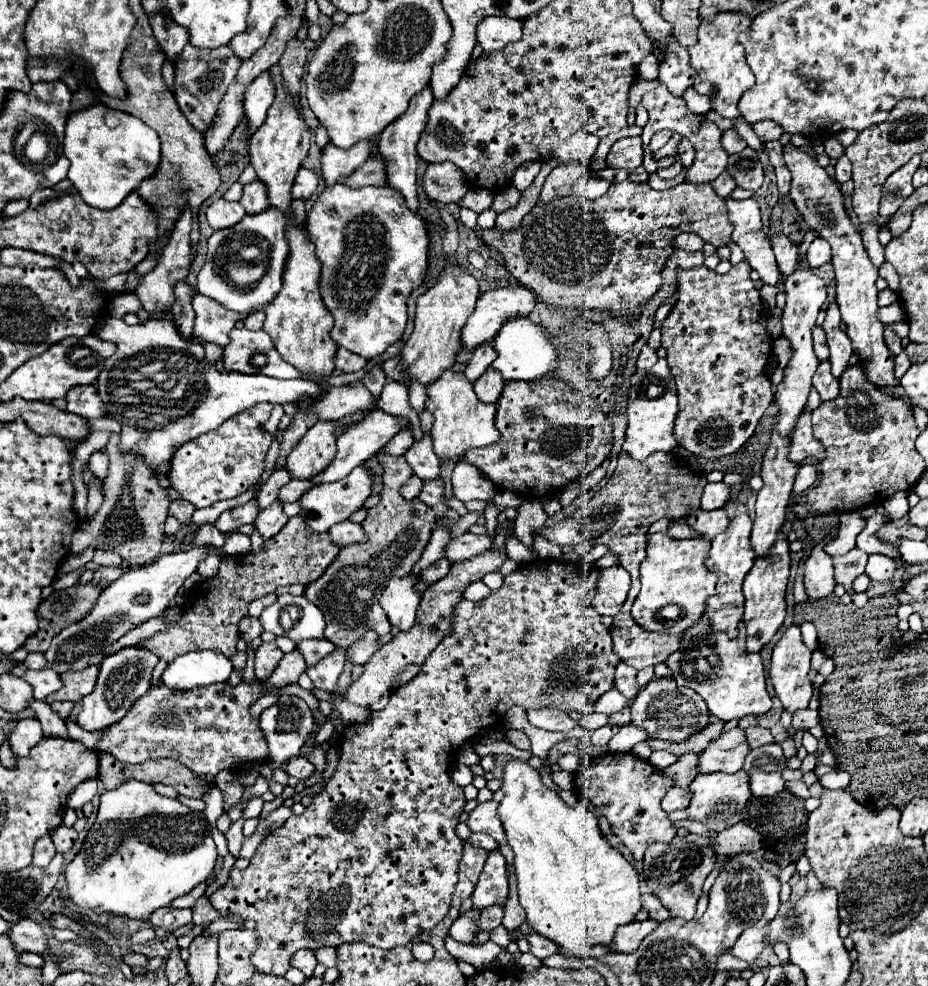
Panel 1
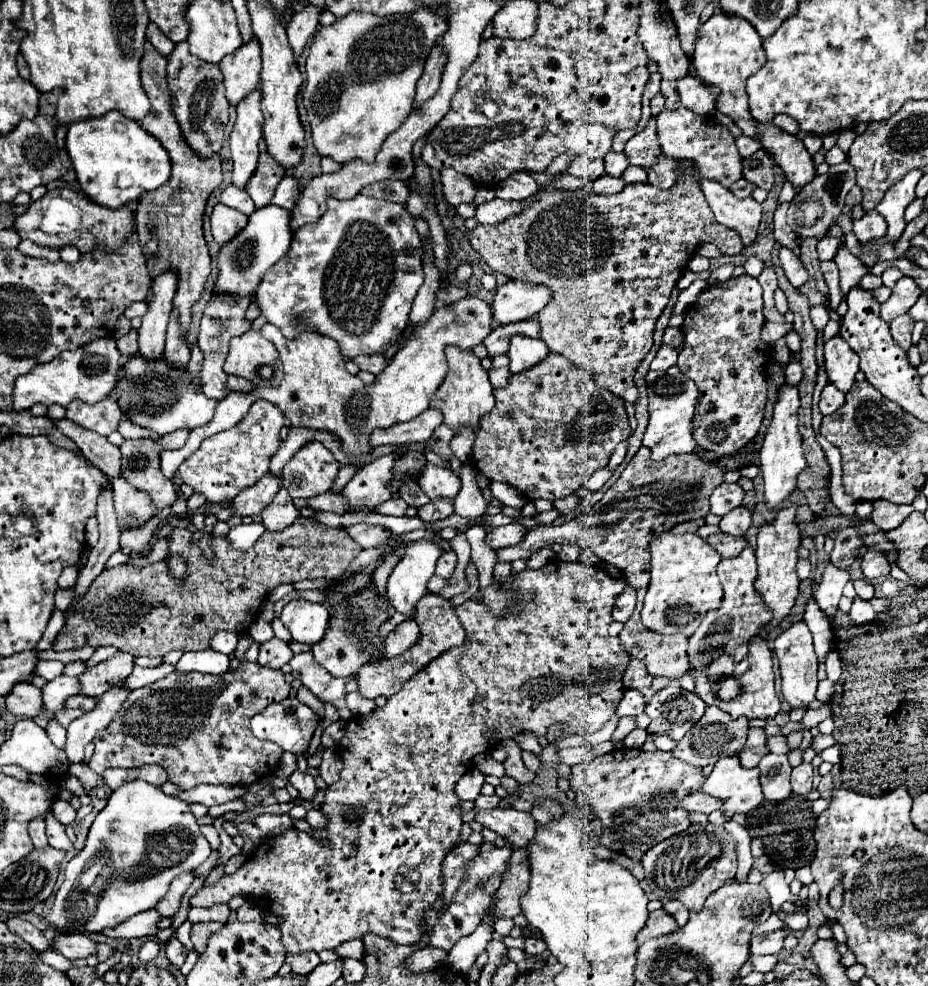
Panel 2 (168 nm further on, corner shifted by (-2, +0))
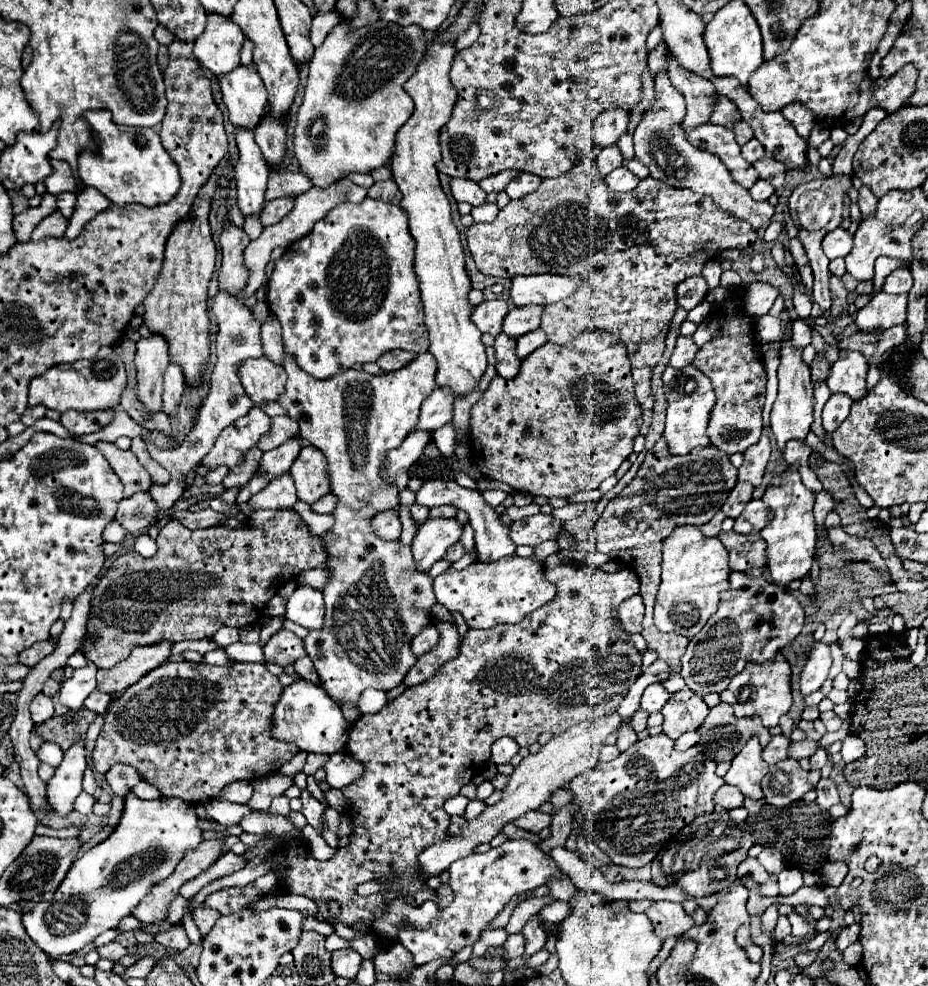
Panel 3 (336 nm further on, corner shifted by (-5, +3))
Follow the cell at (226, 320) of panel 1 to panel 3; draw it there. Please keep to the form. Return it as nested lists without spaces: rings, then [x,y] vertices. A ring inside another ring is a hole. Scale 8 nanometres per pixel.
[[[365,197],[361,203],[341,203],[337,205],[333,211],[329,211],[329,215],[325,215],[325,219],[317,221],[313,231],[309,235],[305,235],[303,239],[291,243],[283,257],[279,261],[275,261],[275,269],[269,281],[269,291],[267,291],[267,305],[271,309],[271,313],[277,315],[277,319],[281,321],[283,327],[283,345],[285,351],[295,355],[297,365],[307,371],[309,375],[317,377],[317,379],[327,379],[339,371],[345,371],[349,367],[353,367],[355,363],[367,363],[367,361],[377,361],[379,355],[383,355],[385,351],[391,349],[407,349],[413,353],[423,353],[429,347],[429,339],[427,339],[427,331],[423,325],[423,303],[421,303],[421,289],[419,289],[419,279],[413,271],[413,251],[415,251],[415,243],[413,237],[409,235],[409,215],[405,215],[405,211],[401,211],[399,205],[393,203],[385,203],[385,201],[375,201]]]

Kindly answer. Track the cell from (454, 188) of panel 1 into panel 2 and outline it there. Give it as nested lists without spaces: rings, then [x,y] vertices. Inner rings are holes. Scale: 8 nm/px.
[[[446,168],[440,172],[442,174],[442,186],[444,186],[444,196],[452,206],[458,204],[468,204],[476,196],[476,184],[466,178],[464,174],[458,174],[454,168]]]

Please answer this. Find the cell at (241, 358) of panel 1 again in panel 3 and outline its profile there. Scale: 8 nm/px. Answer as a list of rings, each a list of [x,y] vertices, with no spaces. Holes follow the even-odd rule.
[[[265,355],[261,359],[245,359],[237,373],[255,405],[261,405],[263,401],[277,401],[277,397],[285,391],[287,375],[283,365],[273,363]]]

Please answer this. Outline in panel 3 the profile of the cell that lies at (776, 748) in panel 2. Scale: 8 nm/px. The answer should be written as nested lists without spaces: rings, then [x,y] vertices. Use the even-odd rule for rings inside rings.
[[[809,739],[799,741],[799,743],[791,743],[789,745],[789,757],[793,757],[793,759],[811,757],[815,753],[815,749],[817,749],[817,743],[815,741],[809,741]]]

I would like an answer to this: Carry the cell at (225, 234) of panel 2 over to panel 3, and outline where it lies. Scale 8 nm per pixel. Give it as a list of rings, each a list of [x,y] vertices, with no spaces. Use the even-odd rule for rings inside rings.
[[[233,221],[225,223],[219,235],[221,245],[221,269],[219,269],[219,287],[227,291],[241,291],[247,281],[247,269],[243,265],[243,251],[249,245],[249,237],[243,227]]]

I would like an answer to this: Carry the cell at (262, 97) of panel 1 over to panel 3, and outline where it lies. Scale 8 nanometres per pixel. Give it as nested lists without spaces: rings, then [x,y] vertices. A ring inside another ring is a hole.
[[[235,127],[235,141],[239,147],[239,157],[235,165],[235,185],[243,215],[253,215],[261,209],[269,177],[269,167],[253,139],[253,131],[255,127]]]

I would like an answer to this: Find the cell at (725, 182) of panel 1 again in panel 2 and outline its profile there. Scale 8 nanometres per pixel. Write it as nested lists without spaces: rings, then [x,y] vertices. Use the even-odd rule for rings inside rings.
[[[740,178],[738,182],[734,182],[734,186],[730,186],[730,190],[738,196],[738,198],[748,198],[750,194],[752,194],[752,190],[754,190],[756,186],[752,184],[752,182],[748,182],[748,180],[744,180],[744,178]]]

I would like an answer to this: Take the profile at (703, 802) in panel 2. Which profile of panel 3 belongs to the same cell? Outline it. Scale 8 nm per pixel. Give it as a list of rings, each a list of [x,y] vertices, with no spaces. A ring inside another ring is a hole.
[[[723,785],[717,795],[715,795],[715,805],[721,805],[723,809],[733,809],[733,807],[741,807],[743,805],[743,795],[737,787],[733,785]]]

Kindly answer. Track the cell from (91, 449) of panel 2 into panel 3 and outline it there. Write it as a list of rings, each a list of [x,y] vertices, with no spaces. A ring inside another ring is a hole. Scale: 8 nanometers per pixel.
[[[97,441],[95,447],[105,455],[121,483],[125,485],[125,497],[131,497],[137,491],[145,491],[151,487],[151,477],[149,473],[141,467],[137,457],[131,451],[121,451],[115,443],[107,441]]]

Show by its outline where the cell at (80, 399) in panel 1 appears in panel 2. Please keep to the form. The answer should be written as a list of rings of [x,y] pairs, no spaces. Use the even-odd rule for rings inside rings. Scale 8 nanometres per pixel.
[[[106,398],[94,406],[86,406],[84,402],[70,402],[66,408],[66,418],[82,428],[98,432],[100,436],[108,436],[118,428],[124,412],[118,408],[114,398]]]

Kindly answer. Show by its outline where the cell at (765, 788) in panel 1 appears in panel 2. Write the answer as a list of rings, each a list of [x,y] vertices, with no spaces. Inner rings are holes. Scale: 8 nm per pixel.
[[[766,754],[762,762],[758,764],[760,768],[760,784],[764,798],[768,802],[782,802],[792,794],[790,786],[790,764],[788,756],[776,756],[776,754]]]

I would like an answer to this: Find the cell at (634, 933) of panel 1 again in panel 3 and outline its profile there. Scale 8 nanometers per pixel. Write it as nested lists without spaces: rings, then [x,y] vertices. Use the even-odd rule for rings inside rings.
[[[657,901],[649,907],[647,915],[653,921],[655,935],[659,939],[667,939],[671,935],[679,937],[679,935],[683,935],[685,931],[689,931],[693,927],[693,919],[683,911],[681,903]]]

